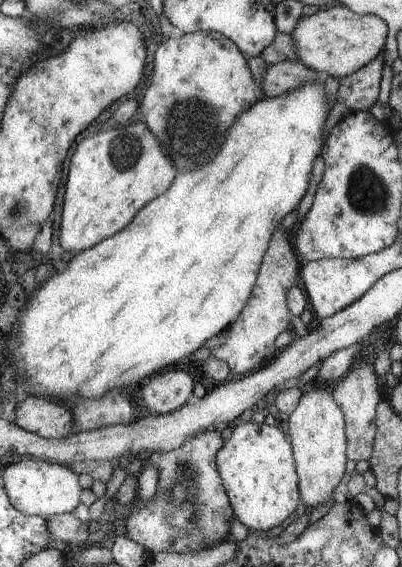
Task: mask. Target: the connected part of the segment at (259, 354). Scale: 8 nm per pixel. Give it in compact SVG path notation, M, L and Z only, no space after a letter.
M277 228L273 232L272 243L265 252L256 287L252 290L252 296L248 300L247 306L241 311L237 320L231 324L231 328L227 330L225 344L211 350L213 357L229 365L231 374L235 378L259 370L263 366L263 362L275 354L273 342L281 332L287 330L287 326L291 322L290 308L288 304L285 304L285 298L288 298L289 291L297 284L297 276L299 276L297 258L293 254L291 244L287 242L287 236L291 240L291 235L291 231L285 230L285 228Z

